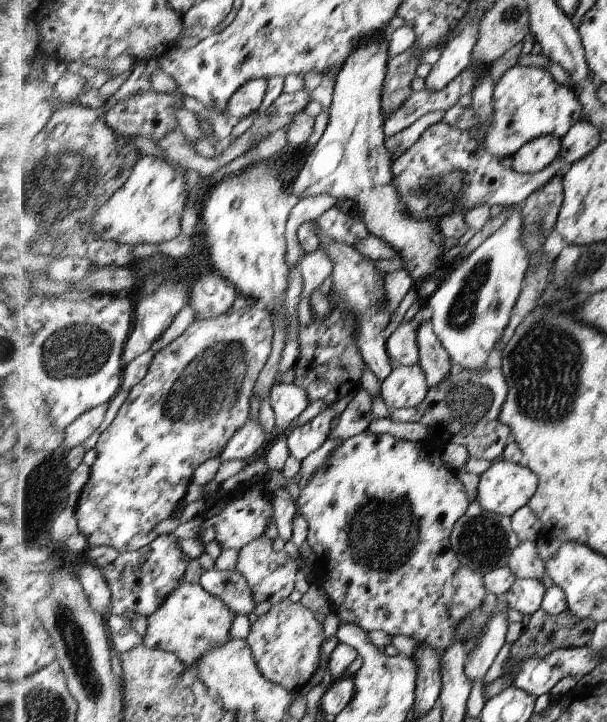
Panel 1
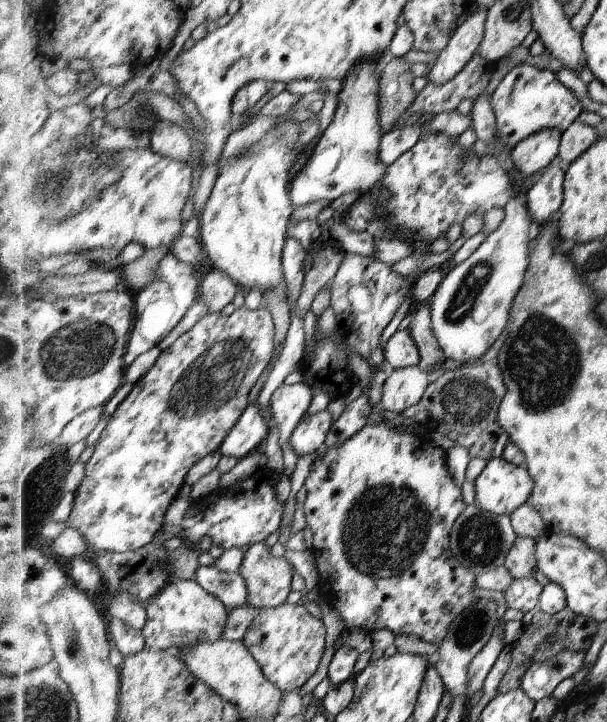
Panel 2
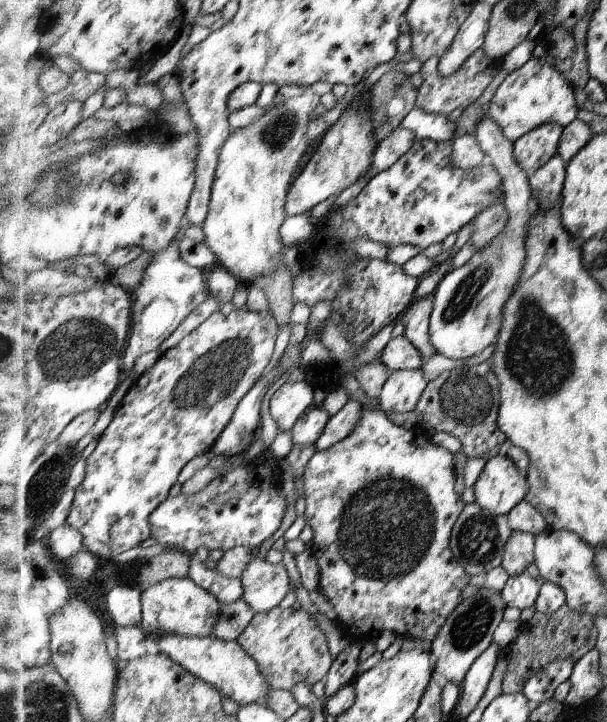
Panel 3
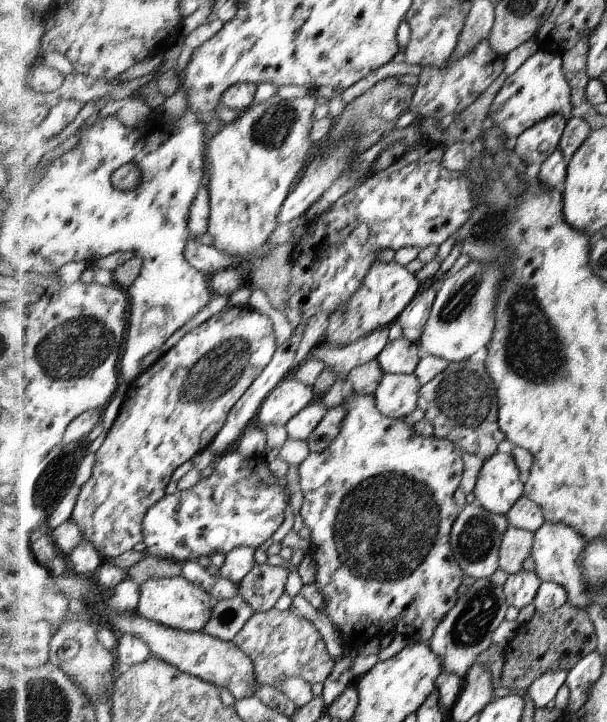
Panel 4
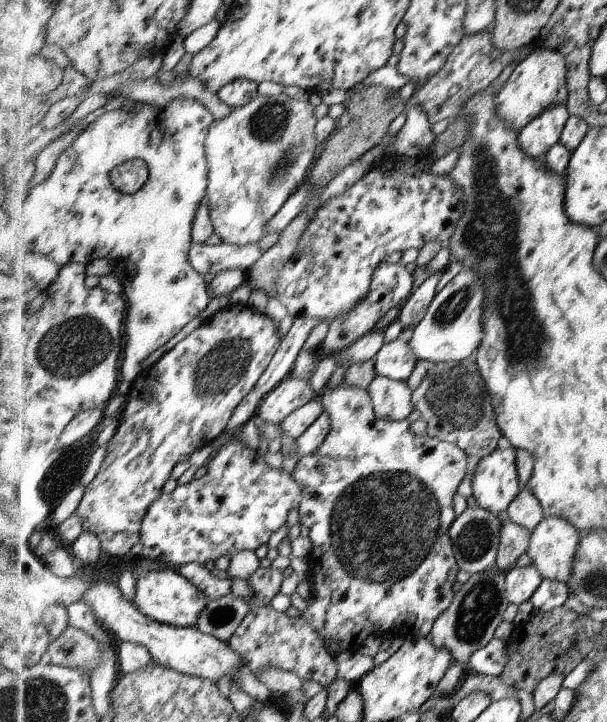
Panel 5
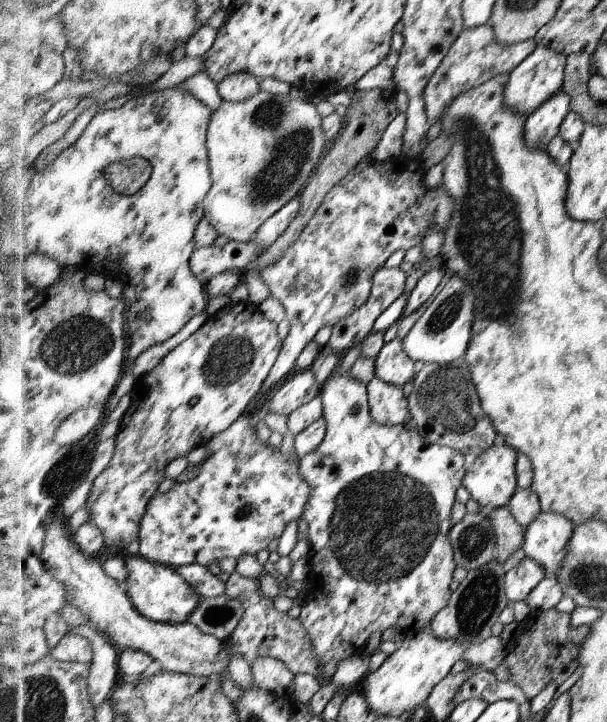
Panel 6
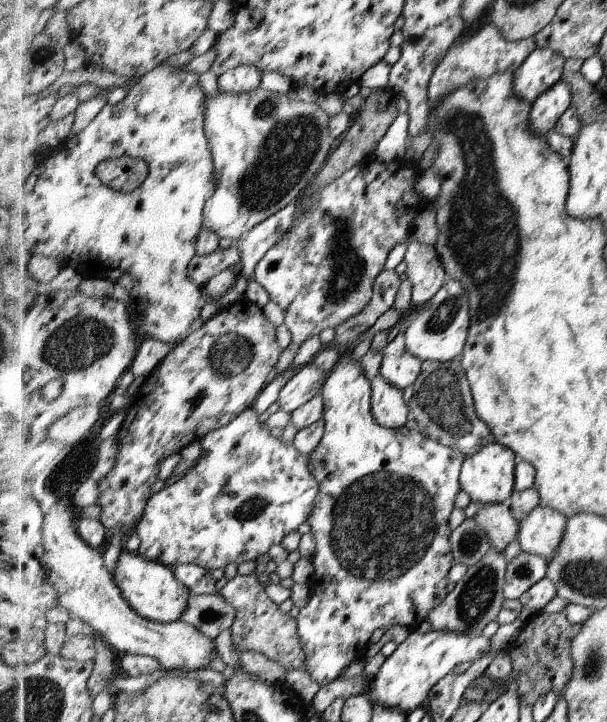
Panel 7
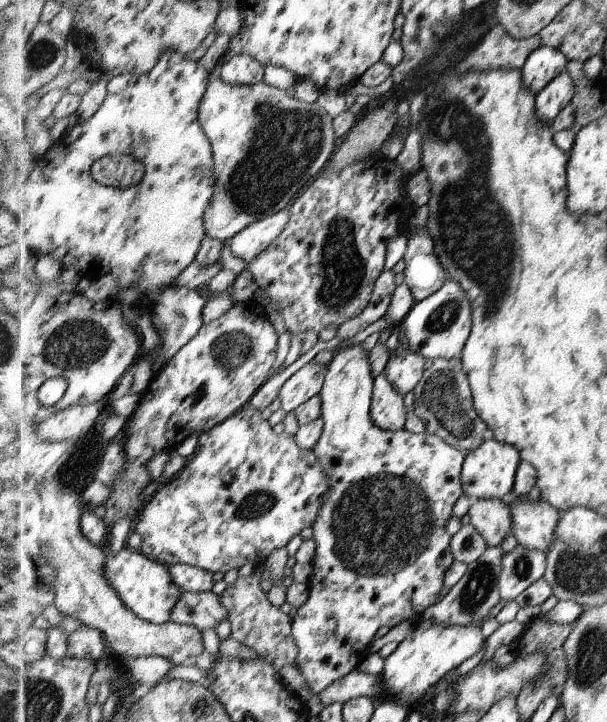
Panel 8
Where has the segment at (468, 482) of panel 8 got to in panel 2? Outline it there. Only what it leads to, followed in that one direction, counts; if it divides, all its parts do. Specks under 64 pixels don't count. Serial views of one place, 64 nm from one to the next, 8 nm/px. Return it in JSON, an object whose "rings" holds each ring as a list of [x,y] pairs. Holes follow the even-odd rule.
{"rings":[[[502,456],[488,460],[475,488],[475,503],[482,510],[510,516],[531,498],[535,478],[525,466],[516,466]]]}

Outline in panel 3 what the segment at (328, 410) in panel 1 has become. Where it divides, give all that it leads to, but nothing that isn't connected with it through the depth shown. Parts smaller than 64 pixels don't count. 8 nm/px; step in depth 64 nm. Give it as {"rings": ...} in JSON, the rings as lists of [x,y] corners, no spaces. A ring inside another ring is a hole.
{"rings":[[[322,405],[310,407],[290,430],[293,444],[315,446],[316,440],[324,432],[324,426],[328,424],[328,420],[330,420],[330,416]]]}

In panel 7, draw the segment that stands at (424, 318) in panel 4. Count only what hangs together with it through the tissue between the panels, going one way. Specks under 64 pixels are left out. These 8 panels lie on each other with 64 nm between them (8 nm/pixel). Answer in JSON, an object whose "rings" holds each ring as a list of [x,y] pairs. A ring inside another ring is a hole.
{"rings":[[[410,240],[405,257],[406,276],[412,282],[411,306],[415,308],[429,301],[446,280],[446,271],[434,246]]]}

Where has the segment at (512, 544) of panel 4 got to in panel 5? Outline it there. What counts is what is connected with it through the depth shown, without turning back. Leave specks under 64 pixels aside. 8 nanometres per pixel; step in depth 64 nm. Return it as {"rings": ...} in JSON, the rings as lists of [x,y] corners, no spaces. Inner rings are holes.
{"rings":[[[506,515],[500,520],[502,520],[499,533],[500,545],[497,549],[495,566],[503,572],[506,568],[514,568],[516,559],[527,552],[531,531],[512,523]]]}

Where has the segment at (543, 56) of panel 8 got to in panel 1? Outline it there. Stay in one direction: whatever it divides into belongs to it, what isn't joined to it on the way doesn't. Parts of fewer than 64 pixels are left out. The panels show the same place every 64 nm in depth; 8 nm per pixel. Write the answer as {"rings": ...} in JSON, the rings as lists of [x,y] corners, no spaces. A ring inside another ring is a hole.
{"rings":[[[514,65],[508,68],[493,86],[492,122],[482,136],[485,149],[497,158],[514,156],[519,148],[540,136],[554,134],[564,138],[581,118],[582,104],[576,93],[556,83],[544,67]]]}

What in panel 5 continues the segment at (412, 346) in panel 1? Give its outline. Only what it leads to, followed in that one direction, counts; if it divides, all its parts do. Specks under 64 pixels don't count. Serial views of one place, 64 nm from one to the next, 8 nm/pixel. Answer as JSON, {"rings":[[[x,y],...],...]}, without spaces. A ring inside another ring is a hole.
{"rings":[[[406,337],[384,344],[374,360],[376,375],[394,381],[408,381],[418,362]]]}

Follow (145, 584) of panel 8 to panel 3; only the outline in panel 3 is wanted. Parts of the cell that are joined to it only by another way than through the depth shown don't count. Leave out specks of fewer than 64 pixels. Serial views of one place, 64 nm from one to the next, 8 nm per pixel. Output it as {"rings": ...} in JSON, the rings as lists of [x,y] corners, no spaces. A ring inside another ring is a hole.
{"rings":[[[192,577],[171,578],[149,585],[143,591],[144,632],[156,641],[162,633],[176,633],[190,638],[206,638],[214,635],[214,628],[220,622],[223,604],[219,598]]]}

